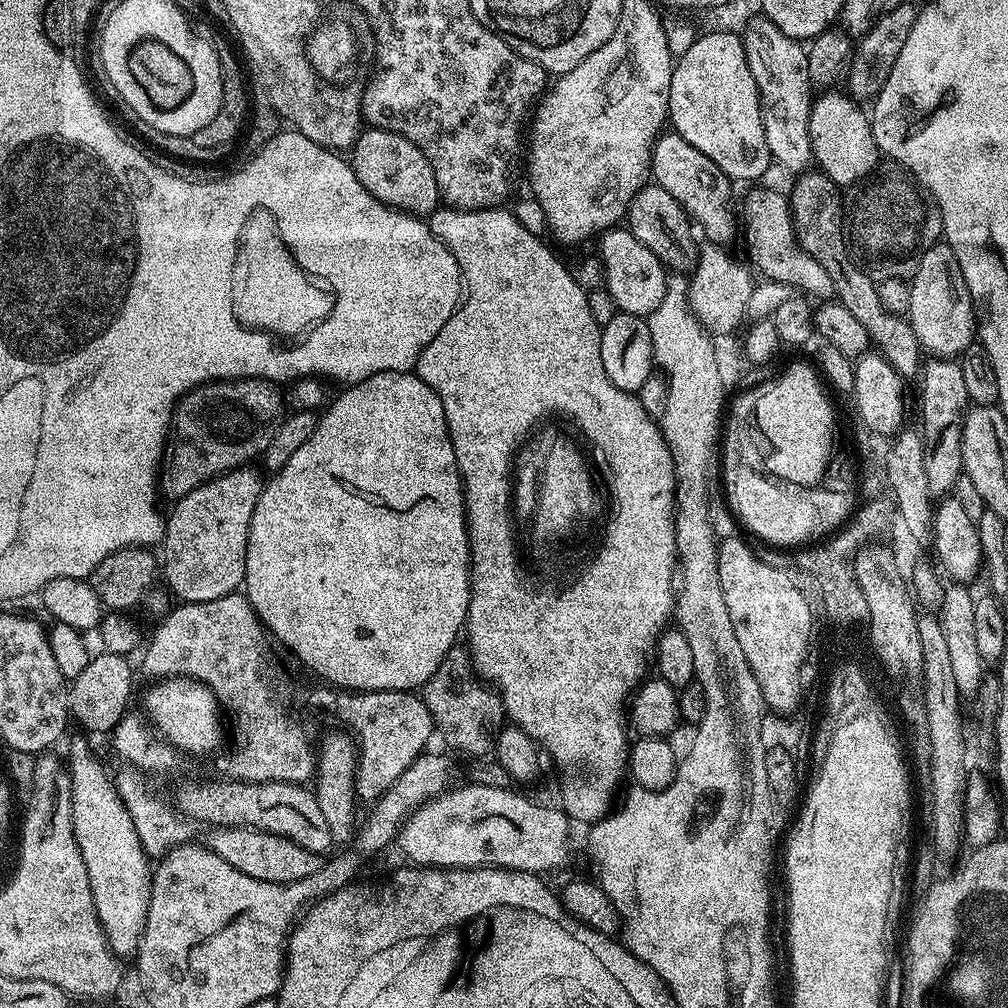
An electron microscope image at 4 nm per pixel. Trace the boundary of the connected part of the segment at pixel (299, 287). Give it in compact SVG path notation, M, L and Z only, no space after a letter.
M263 210L253 212L240 232L240 242L236 245L236 263L230 268L230 299L236 319L246 328L267 332L276 338L296 335L299 337L305 330L326 319L332 309L333 293L327 287L319 288L315 282L317 283L301 268L300 263L292 256L292 251L284 244L280 237L280 225L275 218Z

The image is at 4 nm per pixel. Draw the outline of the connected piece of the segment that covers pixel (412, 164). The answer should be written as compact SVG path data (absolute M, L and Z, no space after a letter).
M374 127L361 131L350 149L350 163L365 190L378 202L387 204L397 212L427 218L441 203L434 170L428 165L426 154L398 134Z

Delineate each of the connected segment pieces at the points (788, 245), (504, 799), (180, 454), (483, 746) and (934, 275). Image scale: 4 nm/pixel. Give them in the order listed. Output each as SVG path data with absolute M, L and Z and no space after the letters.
M756 188L745 198L744 236L748 239L748 252L765 281L788 284L793 290L799 290L816 302L836 300L834 278L830 278L830 274L826 274L826 270L822 270L822 266L818 266L818 262L799 244L789 208L789 197L784 192Z
M464 784L461 788L455 786L449 787L447 790L427 799L423 804L417 806L409 813L404 824L400 827L398 837L398 848L409 856L411 863L416 866L431 866L433 868L481 868L483 866L493 866L497 868L513 868L519 872L535 872L537 874L545 874L551 868L556 868L563 862L568 854L568 824L570 820L567 815L559 807L547 808L544 804L535 804L532 800L527 800L524 796L519 796L516 792L511 792L508 788L495 788L492 784Z
M225 380L211 384L201 384L187 395L181 396L174 413L174 423L170 429L170 447L162 464L162 492L171 498L190 494L199 484L205 484L214 476L229 472L232 468L243 468L253 463L252 459L263 457L274 430L284 420L284 396L271 380Z
M463 647L451 648L438 662L438 670L424 683L422 699L429 708L435 731L448 739L450 747L472 756L484 756L487 752L489 755L495 749L496 736L506 724L504 704L491 687L478 679Z
M938 242L932 246L920 259L918 270L912 276L908 285L910 287L909 308L906 314L921 349L927 353L929 351L929 355L939 359L959 357L975 341L978 329L972 297L965 285L965 280L961 276L961 270L956 257L954 257L951 245L946 242Z

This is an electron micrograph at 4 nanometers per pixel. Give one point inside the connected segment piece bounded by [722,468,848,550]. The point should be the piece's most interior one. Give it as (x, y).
(779, 520)

